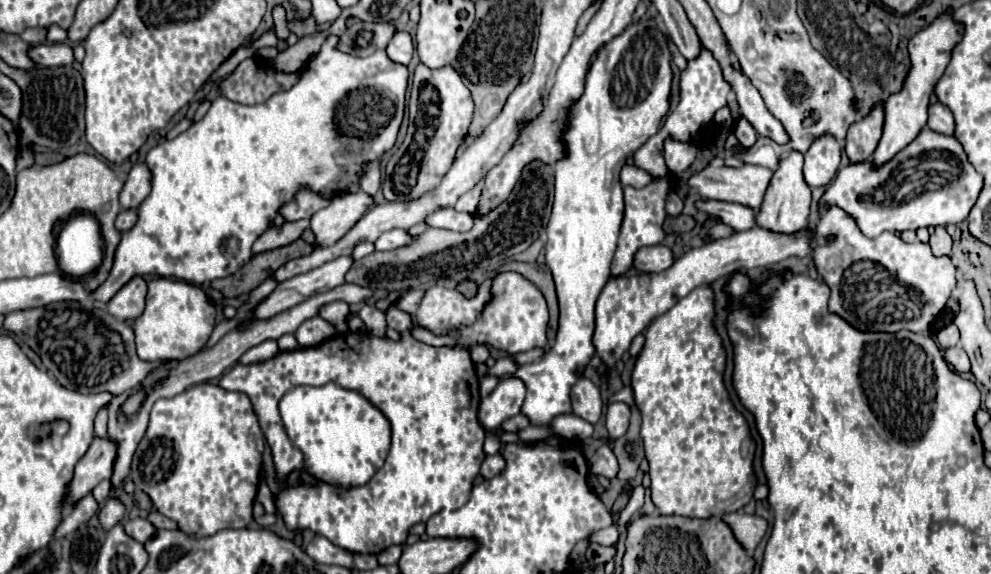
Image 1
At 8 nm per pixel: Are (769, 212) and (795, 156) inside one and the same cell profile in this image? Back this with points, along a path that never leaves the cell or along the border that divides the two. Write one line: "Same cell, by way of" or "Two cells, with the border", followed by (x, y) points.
Same cell, by way of (773, 209)

